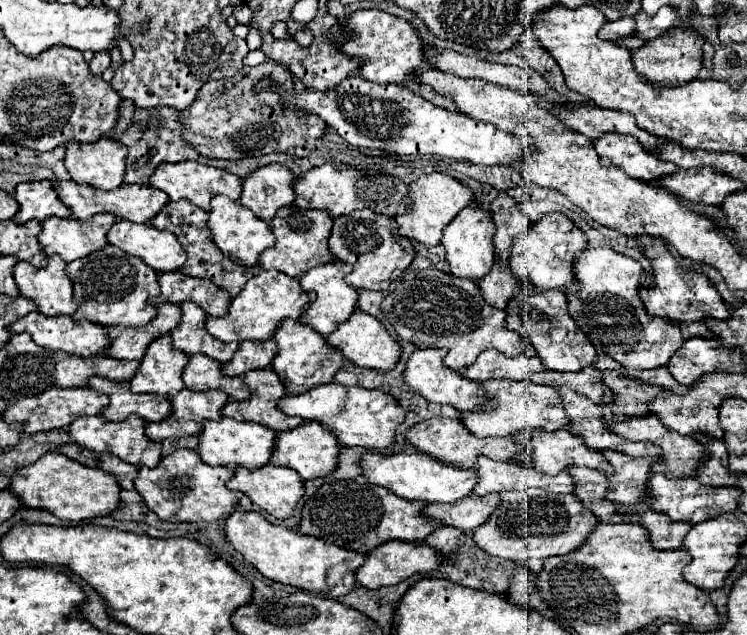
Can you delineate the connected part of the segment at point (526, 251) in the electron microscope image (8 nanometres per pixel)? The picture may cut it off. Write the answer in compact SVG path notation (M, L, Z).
M548 213L532 223L526 233L516 235L510 249L510 271L518 283L530 281L536 291L562 287L576 291L576 281L572 281L572 257L576 251L586 249L586 245L586 235L564 213Z

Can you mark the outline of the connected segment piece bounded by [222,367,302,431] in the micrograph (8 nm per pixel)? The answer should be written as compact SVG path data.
M254 369L244 375L250 385L250 399L228 401L222 407L222 415L234 417L238 421L254 421L274 431L284 431L302 423L302 417L288 417L276 407L276 401L286 395L284 385L276 373L268 369Z

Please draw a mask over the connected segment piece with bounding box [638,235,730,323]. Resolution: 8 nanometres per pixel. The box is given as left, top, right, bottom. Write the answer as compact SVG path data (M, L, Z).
M640 235L638 237L646 259L652 263L652 287L642 287L640 289L640 299L648 311L648 315L672 319L672 321L702 321L706 315L712 315L714 319L724 319L728 317L730 309L722 301L720 293L716 291L714 283L700 271L680 267L676 259L670 255L668 245L662 237L650 237L650 235Z

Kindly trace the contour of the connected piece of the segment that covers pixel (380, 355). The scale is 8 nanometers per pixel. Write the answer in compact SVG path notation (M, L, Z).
M354 311L348 317L348 321L344 321L342 325L336 325L336 329L330 335L326 335L326 343L334 349L340 349L344 359L348 359L350 363L358 367L378 369L378 371L390 371L400 357L400 345L388 335L386 327L376 317L362 311Z

